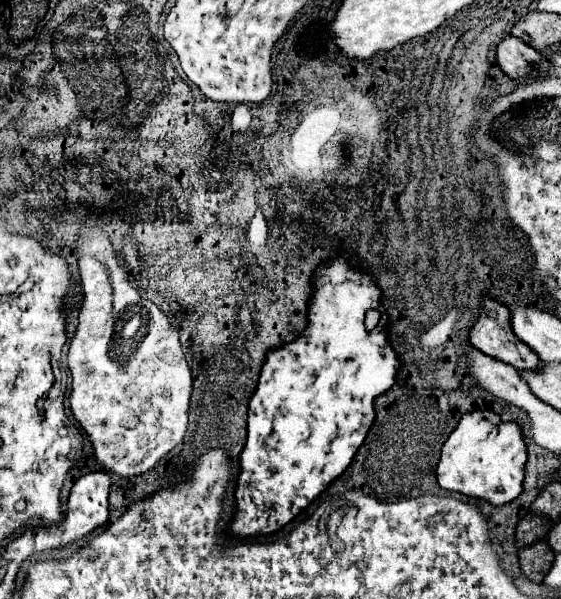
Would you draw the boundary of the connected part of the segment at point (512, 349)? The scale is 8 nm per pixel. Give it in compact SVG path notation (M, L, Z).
M490 298L484 300L484 308L480 312L480 318L478 322L474 324L474 328L470 330L470 342L472 346L476 346L478 350L482 350L484 354L496 358L496 360L502 360L510 366L514 366L516 370L530 370L534 372L536 368L540 370L542 368L542 360L538 358L538 354L534 354L532 348L528 348L522 340L516 338L516 334L512 332L512 324L510 324L510 310Z

